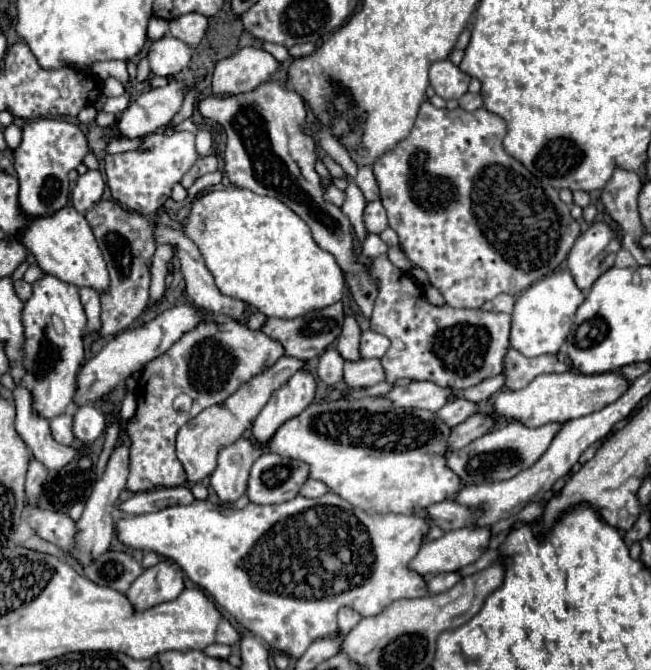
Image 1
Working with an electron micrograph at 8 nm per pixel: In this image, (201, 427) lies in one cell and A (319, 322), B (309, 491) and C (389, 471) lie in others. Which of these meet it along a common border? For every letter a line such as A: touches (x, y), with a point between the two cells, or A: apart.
A: touches (293, 357)
B: apart
C: touches (219, 450)

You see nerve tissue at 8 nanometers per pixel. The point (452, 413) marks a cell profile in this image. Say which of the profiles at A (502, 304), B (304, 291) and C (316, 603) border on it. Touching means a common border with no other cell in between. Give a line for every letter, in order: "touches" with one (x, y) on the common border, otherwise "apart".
A: apart
B: apart
C: apart

